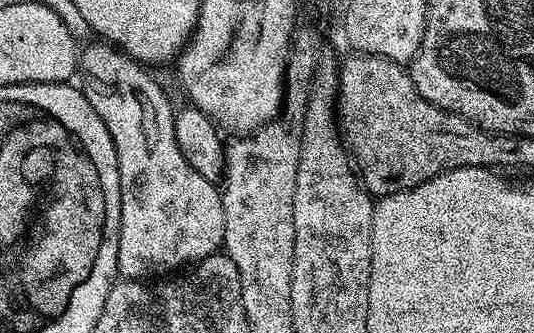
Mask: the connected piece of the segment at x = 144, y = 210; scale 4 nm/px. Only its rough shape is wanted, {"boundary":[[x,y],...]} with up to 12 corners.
{"boundary":[[82,46],[83,90],[117,154],[124,278],[225,241],[216,182],[188,164],[146,68]]}

